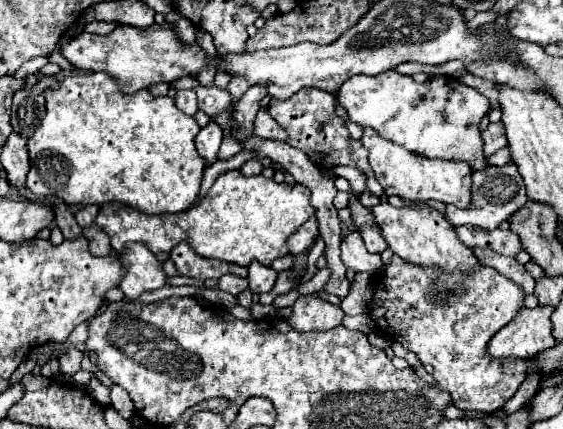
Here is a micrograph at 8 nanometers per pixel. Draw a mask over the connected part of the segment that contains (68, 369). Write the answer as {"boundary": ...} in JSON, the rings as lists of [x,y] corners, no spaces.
{"boundary":[[[68,348],[68,350],[58,358],[58,362],[60,362],[60,372],[62,372],[62,374],[68,374],[68,376],[76,374],[76,372],[80,370],[80,366],[82,366],[82,358],[84,358],[84,354],[82,354],[80,350]]]}

